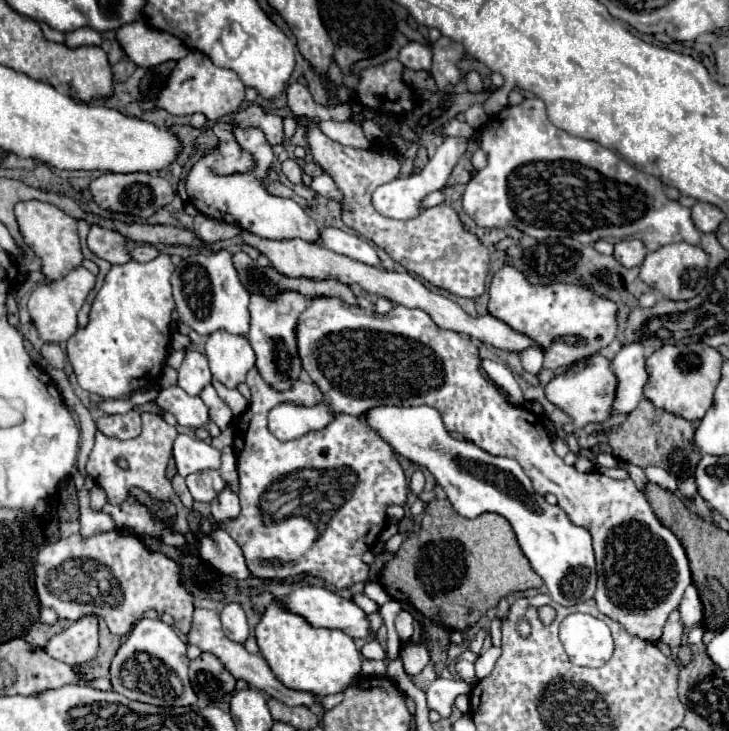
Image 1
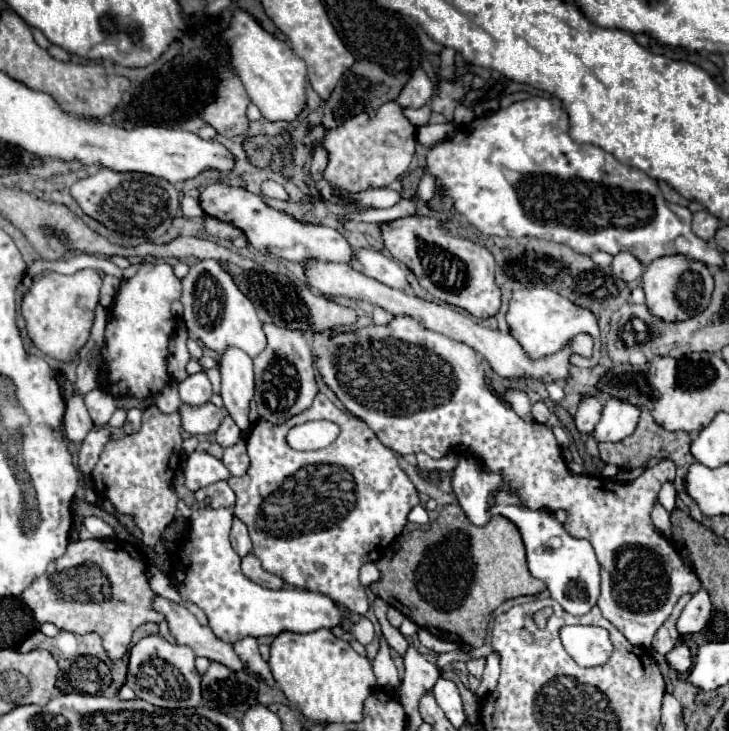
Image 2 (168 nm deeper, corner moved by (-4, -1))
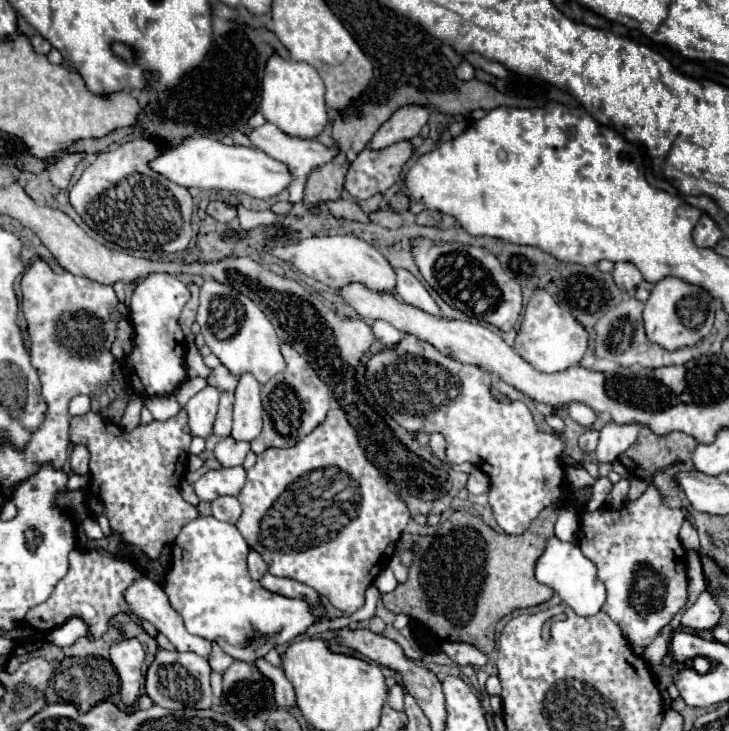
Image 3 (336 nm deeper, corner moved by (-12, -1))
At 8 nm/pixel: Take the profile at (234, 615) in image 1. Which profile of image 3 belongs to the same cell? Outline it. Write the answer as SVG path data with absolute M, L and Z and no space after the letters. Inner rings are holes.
M256 659L254 665L258 667L258 671L272 681L274 685L274 699L280 707L288 707L288 705L294 705L296 703L296 697L294 697L294 689L292 689L292 683L286 679L284 671L280 667L274 667L270 665L266 659Z

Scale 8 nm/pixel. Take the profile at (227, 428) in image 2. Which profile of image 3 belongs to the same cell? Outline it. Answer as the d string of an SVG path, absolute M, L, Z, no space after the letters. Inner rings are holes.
M226 437L216 445L214 455L222 463L222 467L234 467L234 465L244 463L244 457L246 457L248 451L250 451L250 443Z

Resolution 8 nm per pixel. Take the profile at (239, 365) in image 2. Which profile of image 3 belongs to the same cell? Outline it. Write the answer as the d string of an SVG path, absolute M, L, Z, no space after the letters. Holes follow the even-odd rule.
M244 373L234 391L234 427L236 441L252 441L262 429L262 403L260 383L252 373Z

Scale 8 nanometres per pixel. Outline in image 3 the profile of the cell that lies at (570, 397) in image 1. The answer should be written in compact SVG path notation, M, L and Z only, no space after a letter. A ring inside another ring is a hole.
M586 429L580 435L580 447L584 451L594 451L596 449L596 443L598 443L598 431L596 429Z

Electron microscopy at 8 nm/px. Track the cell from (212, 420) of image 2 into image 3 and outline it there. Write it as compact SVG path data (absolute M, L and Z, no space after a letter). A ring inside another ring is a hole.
M222 393L220 409L218 409L218 415L214 421L214 429L212 429L214 435L220 435L220 437L230 435L230 431L232 431L232 401L234 401L232 393Z

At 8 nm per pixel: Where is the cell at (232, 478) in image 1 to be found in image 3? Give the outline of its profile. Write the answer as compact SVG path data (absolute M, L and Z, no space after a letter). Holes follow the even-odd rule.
M198 517L184 525L180 535L176 537L174 545L174 563L170 573L166 575L164 591L168 593L168 599L172 607L184 617L186 629L192 635L204 637L208 641L218 641L218 645L228 653L230 657L238 661L254 661L258 657L264 657L272 647L290 643L292 639L304 635L310 625L316 623L316 615L312 613L312 605L304 599L290 599L284 595L276 595L268 589L264 589L258 581L254 581L248 575L246 559L240 555L248 555L248 543L232 523L224 523L208 517Z

